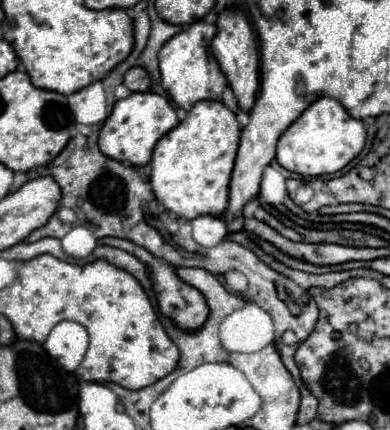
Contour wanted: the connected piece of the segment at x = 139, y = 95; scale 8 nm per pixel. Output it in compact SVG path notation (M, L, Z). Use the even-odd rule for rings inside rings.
M133 92L129 98L119 100L105 124L101 126L99 132L99 148L105 152L105 156L113 160L127 160L133 166L145 166L151 160L153 148L159 142L161 136L165 136L169 130L173 130L179 124L179 118L171 104L155 94L155 92Z

